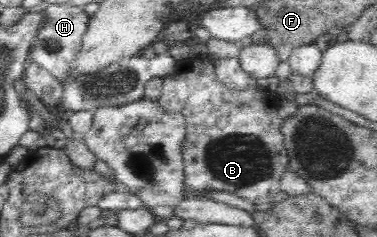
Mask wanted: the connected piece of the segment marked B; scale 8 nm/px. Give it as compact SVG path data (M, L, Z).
M207 55L185 58L173 74L162 76L159 105L180 111L186 119L183 146L186 185L191 189L225 191L256 203L271 203L281 191L280 181L289 171L282 142L279 97L261 87L233 91L217 79L215 64Z

